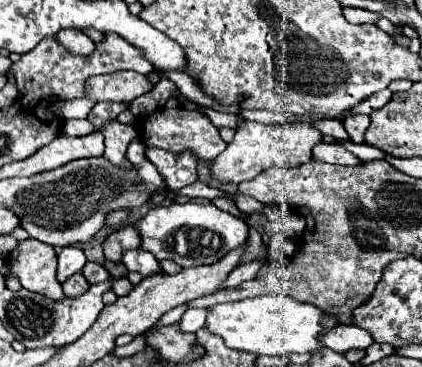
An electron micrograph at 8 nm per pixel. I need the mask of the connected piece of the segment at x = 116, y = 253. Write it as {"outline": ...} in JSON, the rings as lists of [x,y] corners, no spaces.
{"outline":[[[125,226],[125,228],[119,228],[119,230],[111,232],[103,242],[105,258],[115,262],[115,264],[121,264],[123,262],[123,252],[131,250],[131,248],[139,248],[139,234],[131,226]]]}

